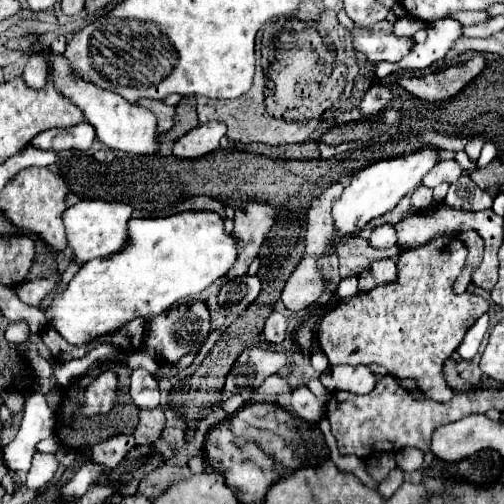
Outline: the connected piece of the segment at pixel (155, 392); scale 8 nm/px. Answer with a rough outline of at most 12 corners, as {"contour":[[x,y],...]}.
{"contour":[[145,369],[131,373],[139,409],[159,407],[159,385]]}

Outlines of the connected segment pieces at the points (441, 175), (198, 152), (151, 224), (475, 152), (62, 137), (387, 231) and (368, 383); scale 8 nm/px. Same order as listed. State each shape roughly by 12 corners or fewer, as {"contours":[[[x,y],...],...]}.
{"contours":[[[439,161],[421,185],[437,187],[453,183],[463,169],[451,161]],[[219,121],[183,135],[173,155],[197,159],[215,149],[225,135]],[[211,211],[129,221],[45,311],[71,345],[161,315],[223,277]],[[471,137],[465,145],[465,153],[473,163],[477,163],[483,137]],[[85,121],[39,133],[43,151],[87,151],[95,129]],[[393,225],[375,227],[367,241],[375,249],[397,245]],[[339,365],[321,375],[329,391],[365,395],[377,383],[369,367]]]}

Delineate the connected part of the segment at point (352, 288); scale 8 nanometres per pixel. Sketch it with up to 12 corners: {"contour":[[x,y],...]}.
{"contour":[[357,277],[339,283],[341,299],[357,295]]}

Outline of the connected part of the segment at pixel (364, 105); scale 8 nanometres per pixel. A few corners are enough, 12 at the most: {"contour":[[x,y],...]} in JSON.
{"contour":[[383,85],[361,97],[361,117],[377,117],[393,99]]}

